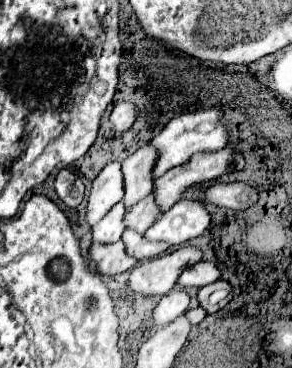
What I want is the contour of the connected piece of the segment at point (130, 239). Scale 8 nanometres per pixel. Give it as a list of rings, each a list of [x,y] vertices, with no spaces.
[[[127,229],[123,233],[123,241],[125,241],[125,247],[127,247],[127,253],[133,255],[135,259],[151,259],[151,257],[157,257],[161,253],[165,253],[167,249],[171,249],[169,243],[159,243],[159,241],[147,241],[141,233],[133,231],[133,229]]]

